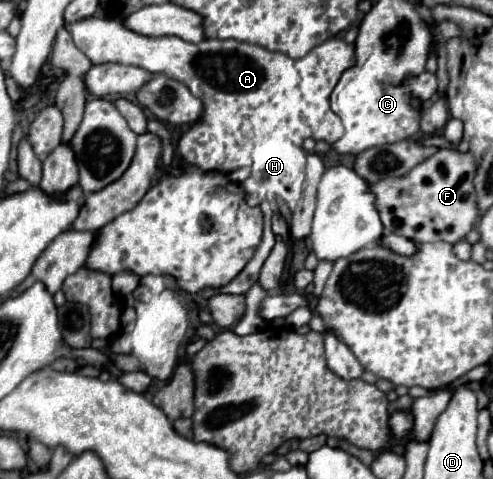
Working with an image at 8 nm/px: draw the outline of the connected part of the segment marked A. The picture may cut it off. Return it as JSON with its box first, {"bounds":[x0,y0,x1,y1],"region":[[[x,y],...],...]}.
{"bounds":[66,16,354,174],"region":[[[90,16],[66,24],[66,30],[92,64],[120,62],[140,66],[148,72],[180,80],[188,84],[194,96],[200,96],[204,102],[202,118],[180,136],[178,152],[188,164],[202,170],[228,174],[240,166],[248,166],[250,146],[246,142],[246,132],[262,128],[260,124],[264,122],[270,124],[272,130],[284,130],[284,137],[298,146],[302,146],[306,138],[332,144],[344,134],[340,118],[328,104],[328,96],[340,74],[354,64],[354,46],[344,40],[330,38],[312,48],[304,58],[292,60],[282,52],[270,52],[258,44],[238,40],[208,38],[192,44],[178,36],[142,36],[128,30],[122,20],[108,16]]]}

